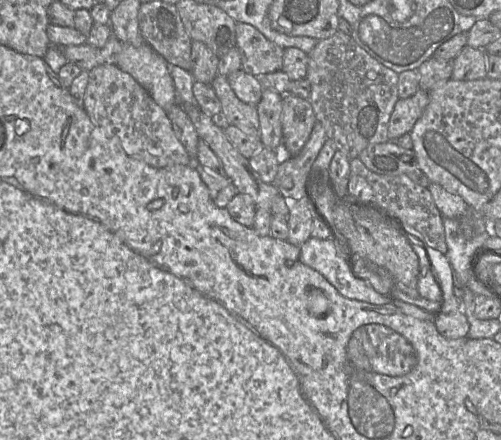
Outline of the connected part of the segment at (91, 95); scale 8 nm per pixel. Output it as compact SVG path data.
M104 64L88 71L88 76L83 108L96 125L119 139L128 156L154 168L194 163L175 135L166 111L130 74L116 64Z

